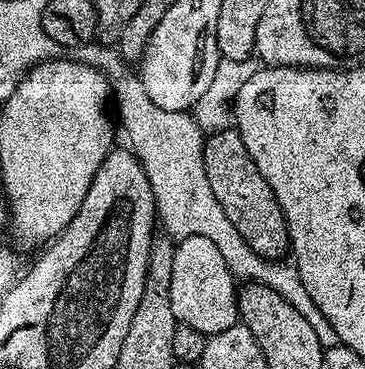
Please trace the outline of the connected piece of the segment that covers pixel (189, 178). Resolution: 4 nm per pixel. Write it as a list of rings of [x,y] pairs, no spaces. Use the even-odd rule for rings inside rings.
[[[100,42],[83,44],[74,49],[74,56],[83,64],[100,69],[108,77],[114,100],[116,96],[118,103],[133,104],[136,107],[136,120],[128,120],[124,124],[125,130],[128,131],[126,144],[135,152],[142,170],[146,170],[146,178],[150,182],[154,194],[159,223],[169,232],[165,233],[176,242],[191,236],[210,238],[210,242],[214,242],[214,246],[218,246],[222,258],[226,258],[226,266],[237,281],[270,286],[270,290],[282,294],[282,298],[286,298],[286,302],[290,302],[290,306],[294,306],[294,310],[298,310],[298,314],[302,314],[302,318],[306,318],[306,322],[310,322],[310,327],[314,329],[314,334],[318,334],[318,342],[322,347],[326,350],[337,347],[340,344],[338,334],[334,334],[334,326],[330,326],[330,322],[326,322],[326,314],[322,314],[322,310],[318,310],[318,306],[314,306],[314,298],[310,298],[306,286],[302,286],[302,278],[298,274],[295,263],[263,260],[261,256],[254,254],[254,250],[250,250],[250,246],[246,246],[242,234],[238,234],[238,230],[234,230],[234,226],[231,224],[230,218],[226,218],[222,206],[218,206],[218,198],[214,198],[214,190],[210,190],[210,181],[206,178],[206,166],[202,162],[206,133],[200,129],[191,111],[162,110],[162,106],[158,106],[158,102],[154,102],[154,98],[150,98],[150,94],[146,94],[144,83],[141,82],[139,75],[133,69],[132,72],[128,69],[131,67],[121,60],[119,51],[115,47],[103,48]]]

